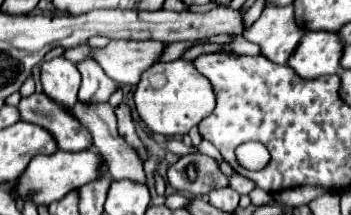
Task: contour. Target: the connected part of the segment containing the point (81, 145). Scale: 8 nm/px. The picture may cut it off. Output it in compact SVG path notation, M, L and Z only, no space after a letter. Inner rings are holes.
M44 93L22 97L18 111L22 121L36 123L48 129L62 151L84 151L94 145L92 135L88 135L88 129L64 107L48 99Z

